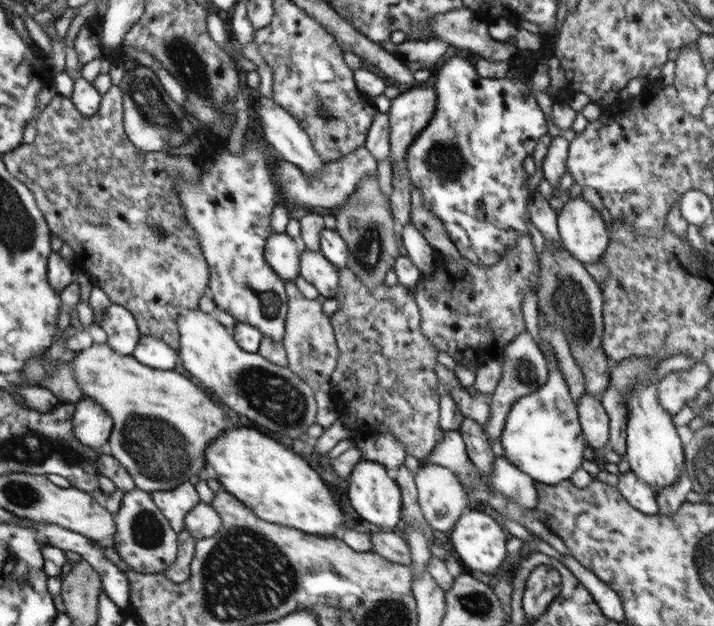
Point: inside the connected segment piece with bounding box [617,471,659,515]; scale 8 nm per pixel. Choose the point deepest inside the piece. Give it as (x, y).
(640, 495)

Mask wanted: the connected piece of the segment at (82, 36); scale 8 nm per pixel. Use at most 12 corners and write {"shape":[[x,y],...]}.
{"shape":[[102,20],[82,25],[74,45],[79,66],[104,59]]}

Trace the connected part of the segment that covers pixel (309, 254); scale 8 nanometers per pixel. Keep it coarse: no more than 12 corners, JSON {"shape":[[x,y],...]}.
{"shape":[[301,248],[299,277],[334,300],[339,269],[320,251]]}

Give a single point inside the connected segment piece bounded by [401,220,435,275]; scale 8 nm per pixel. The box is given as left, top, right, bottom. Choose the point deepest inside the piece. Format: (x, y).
(422, 254)

